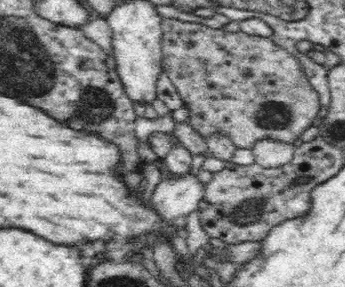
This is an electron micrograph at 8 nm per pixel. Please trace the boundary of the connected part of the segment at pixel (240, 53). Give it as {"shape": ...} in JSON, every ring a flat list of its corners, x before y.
{"shape":[[205,26,205,29,207,37,201,29,201,33,197,33,197,43,189,41,191,45,201,45,201,67,165,67,173,84,177,86,184,105,189,109,187,123,204,139,209,134,225,131,237,148,249,149,263,138,293,144,313,125,321,106,318,94,309,85,298,57,279,47,271,37,255,37,241,31,231,33,209,26]]}

